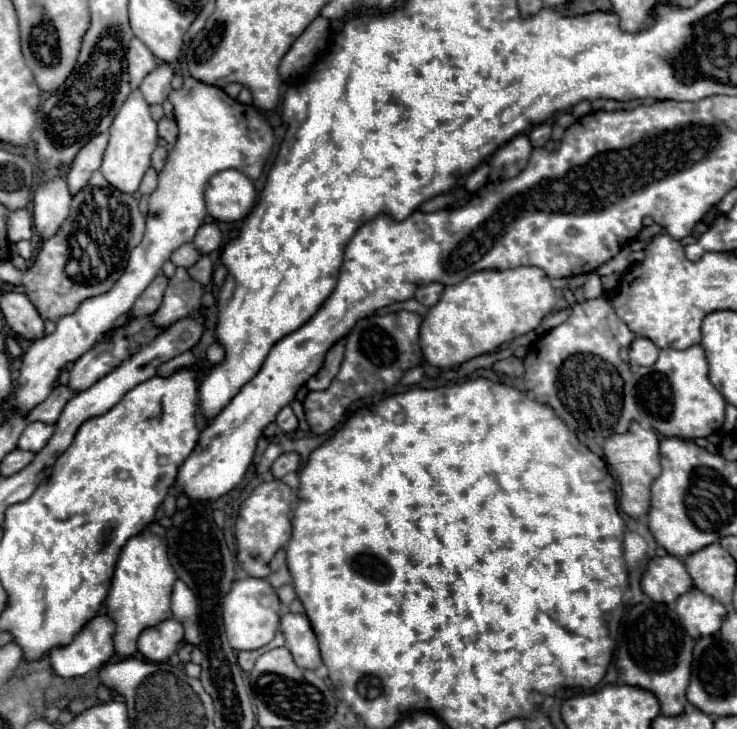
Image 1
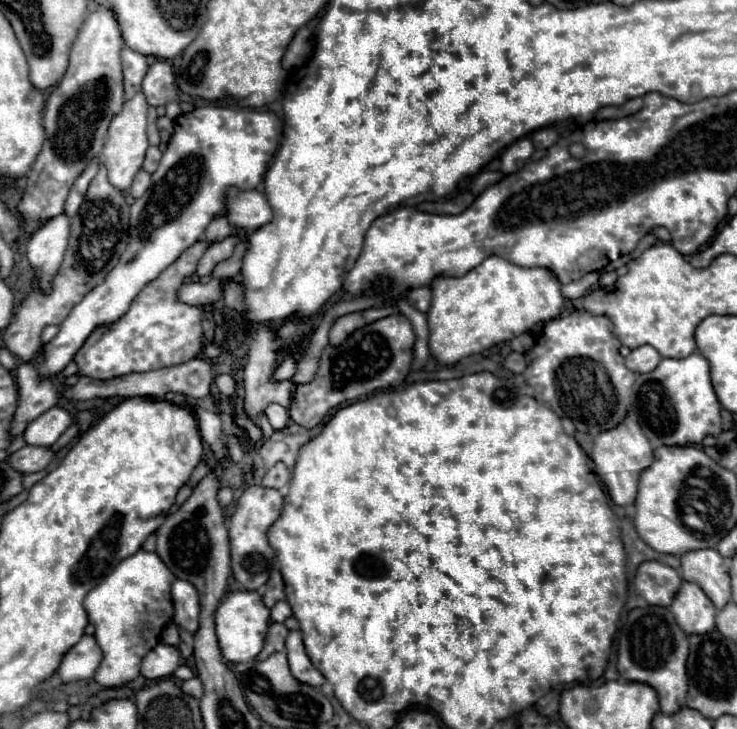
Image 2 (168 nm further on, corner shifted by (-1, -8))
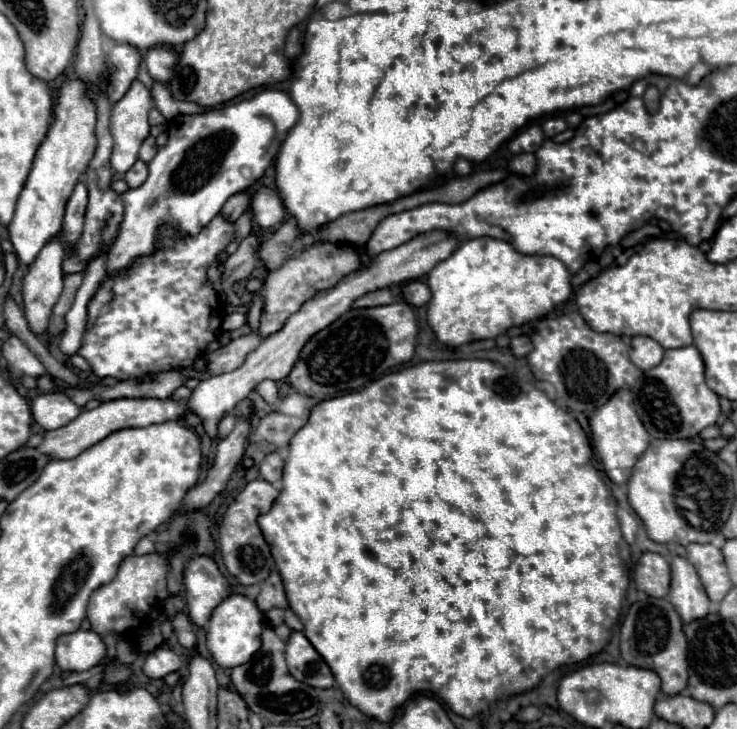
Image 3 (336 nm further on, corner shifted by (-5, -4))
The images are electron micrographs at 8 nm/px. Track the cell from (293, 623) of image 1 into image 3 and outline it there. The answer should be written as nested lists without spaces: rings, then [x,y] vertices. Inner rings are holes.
[[[294,631],[288,639],[286,663],[290,675],[294,675],[294,679],[298,679],[300,683],[318,689],[330,689],[334,685],[334,675],[330,667],[318,655],[318,651],[314,651],[312,643],[300,631]]]

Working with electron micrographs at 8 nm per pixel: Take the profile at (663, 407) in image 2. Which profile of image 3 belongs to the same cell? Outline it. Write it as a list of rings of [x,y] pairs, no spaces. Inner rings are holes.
[[[694,345],[668,349],[658,367],[644,371],[638,403],[646,431],[658,439],[692,439],[720,415],[718,395],[704,383],[704,361]]]

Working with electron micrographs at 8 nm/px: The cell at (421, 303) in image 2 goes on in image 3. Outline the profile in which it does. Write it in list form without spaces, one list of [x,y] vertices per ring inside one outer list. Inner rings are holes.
[[[410,281],[402,285],[402,295],[406,299],[406,303],[414,305],[414,307],[422,307],[430,301],[430,289],[426,287],[424,281]]]

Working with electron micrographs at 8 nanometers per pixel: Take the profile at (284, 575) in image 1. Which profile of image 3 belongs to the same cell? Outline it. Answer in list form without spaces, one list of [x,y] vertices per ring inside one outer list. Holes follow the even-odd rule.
[[[270,571],[270,575],[260,583],[260,593],[256,597],[256,607],[266,613],[274,607],[280,609],[288,609],[288,599],[284,595],[284,587],[282,587],[282,579],[278,575],[278,571]]]

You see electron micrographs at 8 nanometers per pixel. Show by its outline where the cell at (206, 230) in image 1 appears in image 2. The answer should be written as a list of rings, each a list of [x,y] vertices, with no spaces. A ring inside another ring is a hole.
[[[216,217],[208,227],[206,227],[206,233],[204,233],[204,239],[210,241],[210,243],[218,243],[226,237],[232,235],[232,225],[226,221],[226,217]]]

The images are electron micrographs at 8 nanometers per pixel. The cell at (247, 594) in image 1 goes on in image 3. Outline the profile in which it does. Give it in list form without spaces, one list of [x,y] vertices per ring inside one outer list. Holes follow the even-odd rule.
[[[230,595],[210,615],[210,623],[206,627],[206,647],[222,669],[234,669],[242,663],[248,663],[258,651],[262,629],[264,621],[256,603],[244,595]]]

